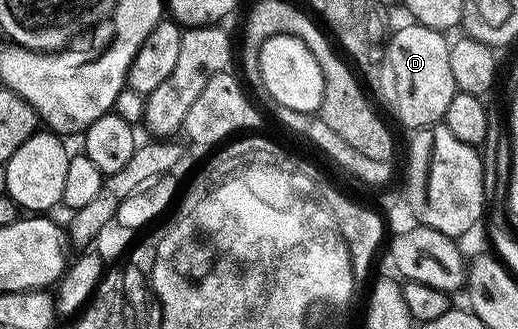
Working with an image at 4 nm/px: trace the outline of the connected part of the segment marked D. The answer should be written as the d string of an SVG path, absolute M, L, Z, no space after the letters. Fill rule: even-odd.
M409 22L398 33L391 35L389 37L388 43L384 48L384 60L390 63L390 76L394 79L394 112L398 115L398 120L406 128L426 128L429 129L431 126L439 123L445 117L446 111L448 110L448 102L452 102L454 93L456 91L454 86L454 79L452 78L452 62L450 61L450 45L451 41L449 39L445 40L443 33L437 28L429 28L423 24L417 22Z

